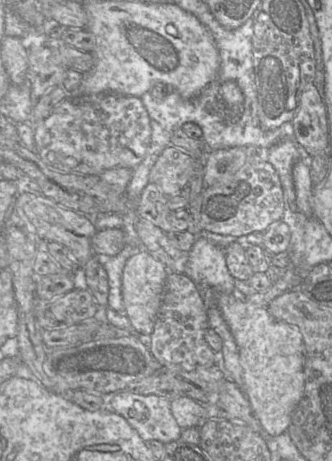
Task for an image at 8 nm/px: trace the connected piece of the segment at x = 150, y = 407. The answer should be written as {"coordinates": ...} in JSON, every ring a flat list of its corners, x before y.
{"coordinates":[[120,391,108,398,108,408,121,415,145,441,157,440,163,444,180,439,182,429,177,424,170,408,171,400,153,395,138,394,133,391]]}

